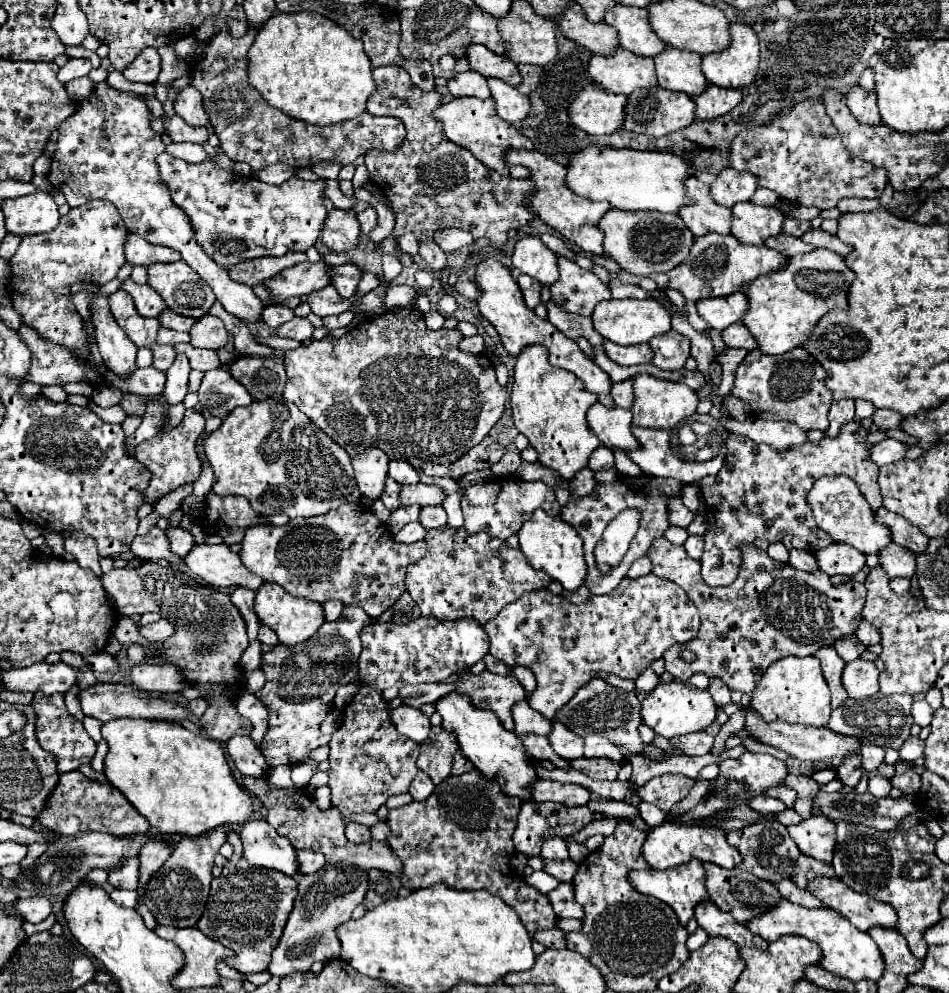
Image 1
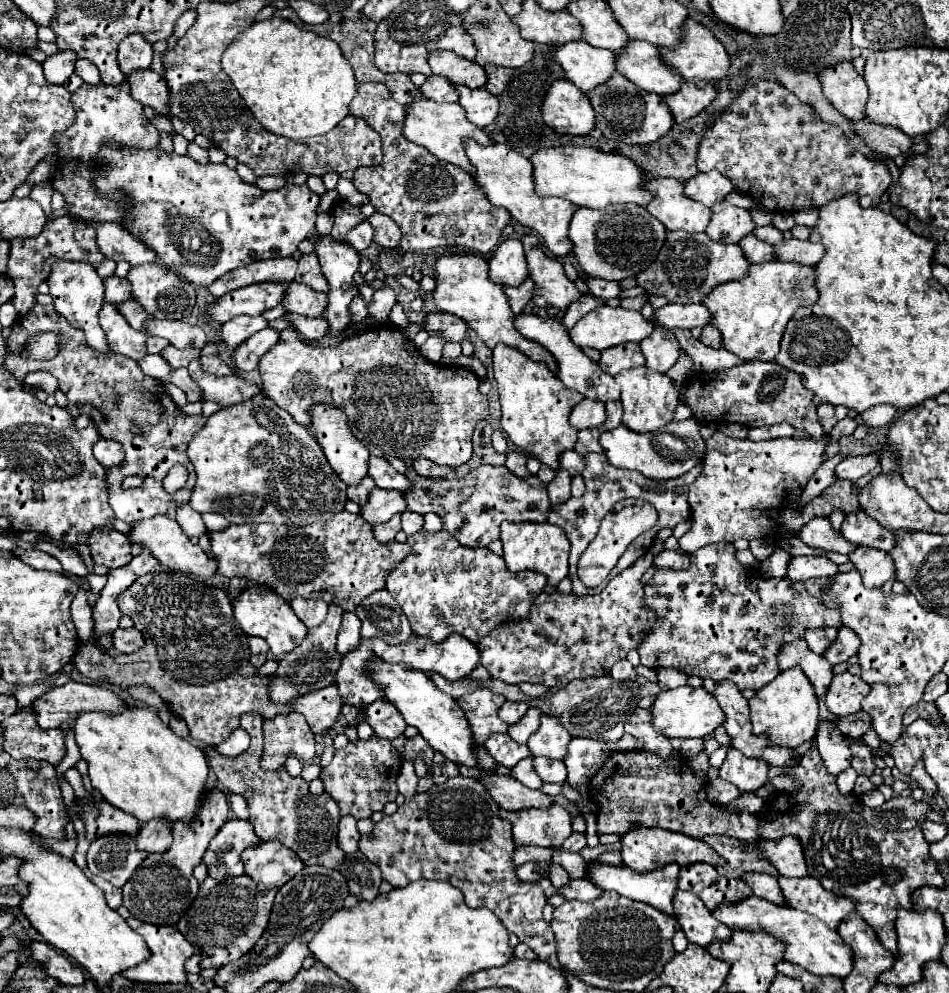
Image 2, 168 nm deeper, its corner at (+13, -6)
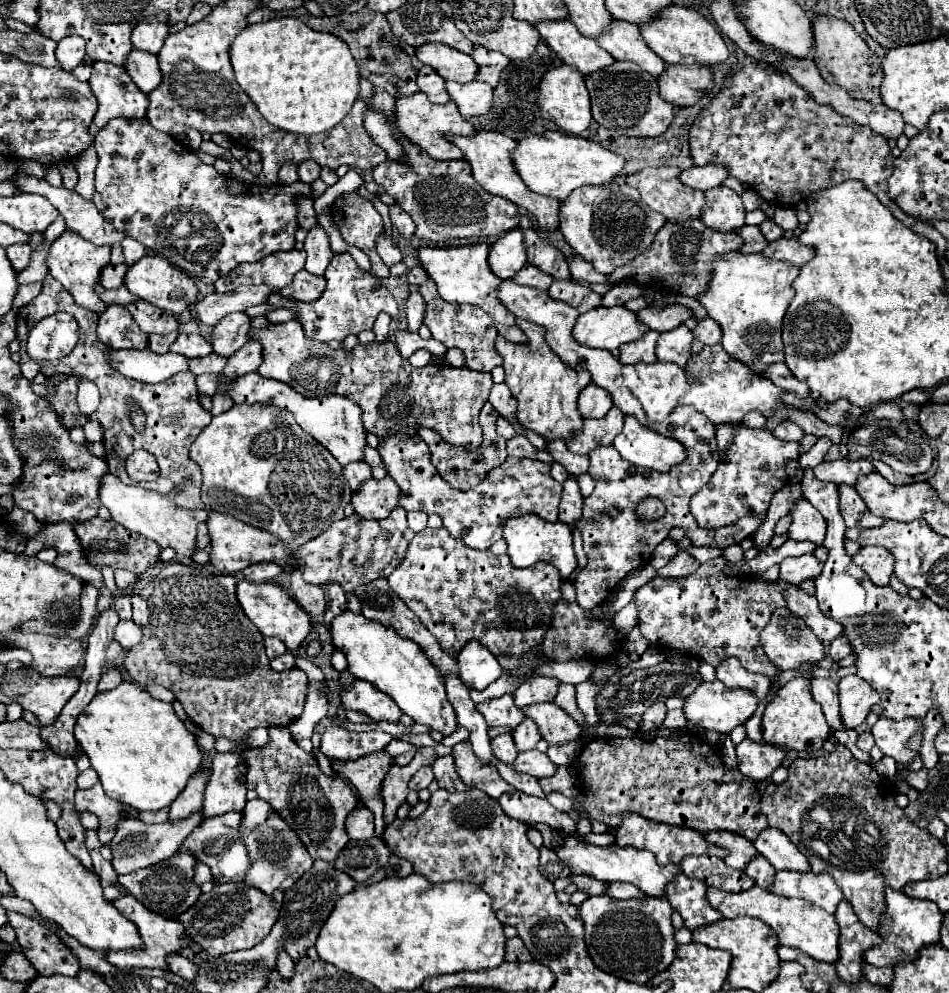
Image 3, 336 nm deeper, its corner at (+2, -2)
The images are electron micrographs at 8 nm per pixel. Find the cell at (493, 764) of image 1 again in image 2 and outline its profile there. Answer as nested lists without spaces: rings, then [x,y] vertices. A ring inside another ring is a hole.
[[[375,658],[367,662],[367,674],[373,678],[373,682],[381,682],[381,686],[385,688],[385,698],[399,708],[399,712],[403,714],[407,724],[415,726],[435,752],[441,752],[447,760],[451,760],[459,766],[461,764],[467,768],[479,766],[475,748],[479,748],[481,744],[475,740],[473,730],[471,730],[463,710],[459,708],[457,700],[453,700],[449,694],[441,692],[427,674],[407,670],[407,666],[379,662]]]

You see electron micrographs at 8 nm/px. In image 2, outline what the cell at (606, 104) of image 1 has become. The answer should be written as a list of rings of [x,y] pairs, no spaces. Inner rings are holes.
[[[569,80],[551,84],[543,102],[543,120],[559,134],[587,136],[595,128],[595,112],[589,98]]]

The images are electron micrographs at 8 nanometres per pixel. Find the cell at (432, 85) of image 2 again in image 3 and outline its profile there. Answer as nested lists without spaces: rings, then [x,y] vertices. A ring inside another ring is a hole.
[[[422,66],[418,70],[418,80],[416,80],[420,92],[424,92],[430,102],[436,102],[436,104],[444,104],[450,100],[450,96],[446,94],[446,88],[444,88],[444,78],[438,78],[438,74],[434,74],[434,70],[430,66]]]

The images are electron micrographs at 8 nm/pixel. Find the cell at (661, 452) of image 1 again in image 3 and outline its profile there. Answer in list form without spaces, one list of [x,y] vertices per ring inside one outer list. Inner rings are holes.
[[[624,416],[624,430],[612,444],[630,464],[654,470],[668,470],[686,458],[686,450],[678,440],[654,434],[638,424],[634,416]]]

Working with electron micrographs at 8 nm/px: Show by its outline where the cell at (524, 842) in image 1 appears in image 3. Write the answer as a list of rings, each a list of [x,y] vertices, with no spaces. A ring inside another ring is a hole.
[[[514,792],[514,794],[502,794],[498,798],[498,804],[514,820],[544,822],[564,834],[576,832],[576,820],[572,816],[556,810],[554,806],[550,806],[550,802],[544,798],[534,798],[534,796],[522,794],[522,792]]]

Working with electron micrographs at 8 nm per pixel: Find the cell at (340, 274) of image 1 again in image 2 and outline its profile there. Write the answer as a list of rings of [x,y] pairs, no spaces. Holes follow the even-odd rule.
[[[303,254],[303,258],[299,260],[299,270],[295,276],[295,282],[307,284],[309,288],[317,290],[317,292],[329,292],[329,282],[325,280],[317,254]]]

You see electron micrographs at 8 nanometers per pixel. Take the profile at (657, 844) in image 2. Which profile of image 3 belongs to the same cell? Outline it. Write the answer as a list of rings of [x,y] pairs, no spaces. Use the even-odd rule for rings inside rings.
[[[624,814],[622,816],[622,824],[616,828],[616,844],[618,846],[646,848],[658,858],[658,862],[662,866],[678,864],[688,854],[696,854],[696,856],[706,854],[706,856],[716,856],[716,858],[724,858],[726,856],[726,850],[706,842],[704,836],[698,834],[698,830],[690,830],[688,826],[670,826],[670,824],[664,824],[664,822],[654,822],[654,820],[642,818],[638,814]]]

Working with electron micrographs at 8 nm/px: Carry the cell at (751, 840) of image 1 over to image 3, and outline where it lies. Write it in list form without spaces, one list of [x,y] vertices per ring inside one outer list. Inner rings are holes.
[[[718,830],[718,832],[704,834],[704,838],[716,846],[726,848],[730,854],[724,858],[724,862],[726,862],[726,866],[736,868],[736,870],[744,870],[746,864],[750,862],[750,858],[754,858],[758,854],[758,852],[754,852],[752,842],[742,838],[740,834],[730,834],[726,830]]]

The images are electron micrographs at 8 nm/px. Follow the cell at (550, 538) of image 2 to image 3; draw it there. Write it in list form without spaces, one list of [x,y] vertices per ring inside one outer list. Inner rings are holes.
[[[522,514],[522,516],[510,518],[504,524],[502,538],[508,544],[508,556],[512,566],[516,568],[528,568],[528,566],[534,566],[536,562],[548,562],[556,566],[562,578],[566,580],[578,566],[574,556],[574,546],[572,546],[572,530],[568,526],[562,526],[562,522],[546,522],[536,514]]]

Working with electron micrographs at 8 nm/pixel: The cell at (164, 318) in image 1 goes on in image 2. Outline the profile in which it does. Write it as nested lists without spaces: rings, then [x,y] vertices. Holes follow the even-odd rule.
[[[137,300],[123,302],[123,306],[119,306],[119,310],[121,310],[121,314],[125,314],[127,322],[129,322],[135,330],[139,330],[139,332],[145,330],[145,322],[153,320],[153,316],[151,316],[149,312],[145,312],[143,306],[141,306]]]

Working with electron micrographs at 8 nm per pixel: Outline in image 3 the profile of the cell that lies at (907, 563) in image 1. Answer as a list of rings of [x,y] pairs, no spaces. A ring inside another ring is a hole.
[[[866,546],[860,548],[854,556],[852,556],[854,564],[858,564],[868,578],[878,584],[878,586],[886,586],[890,580],[890,574],[894,570],[894,558],[890,558],[888,550],[876,548],[876,546]]]

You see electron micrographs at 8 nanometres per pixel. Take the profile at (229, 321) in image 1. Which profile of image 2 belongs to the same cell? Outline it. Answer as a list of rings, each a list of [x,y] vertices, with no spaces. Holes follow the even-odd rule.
[[[389,324],[369,328],[329,348],[307,346],[293,330],[283,330],[281,340],[259,360],[259,374],[265,396],[287,410],[297,424],[311,424],[309,410],[315,404],[341,408],[347,416],[351,434],[367,446],[371,456],[383,458],[427,458],[435,464],[461,466],[471,458],[473,430],[481,420],[487,418],[489,408],[489,398],[479,392],[479,378],[475,372],[467,368],[451,370],[443,364],[429,362],[399,328]]]

